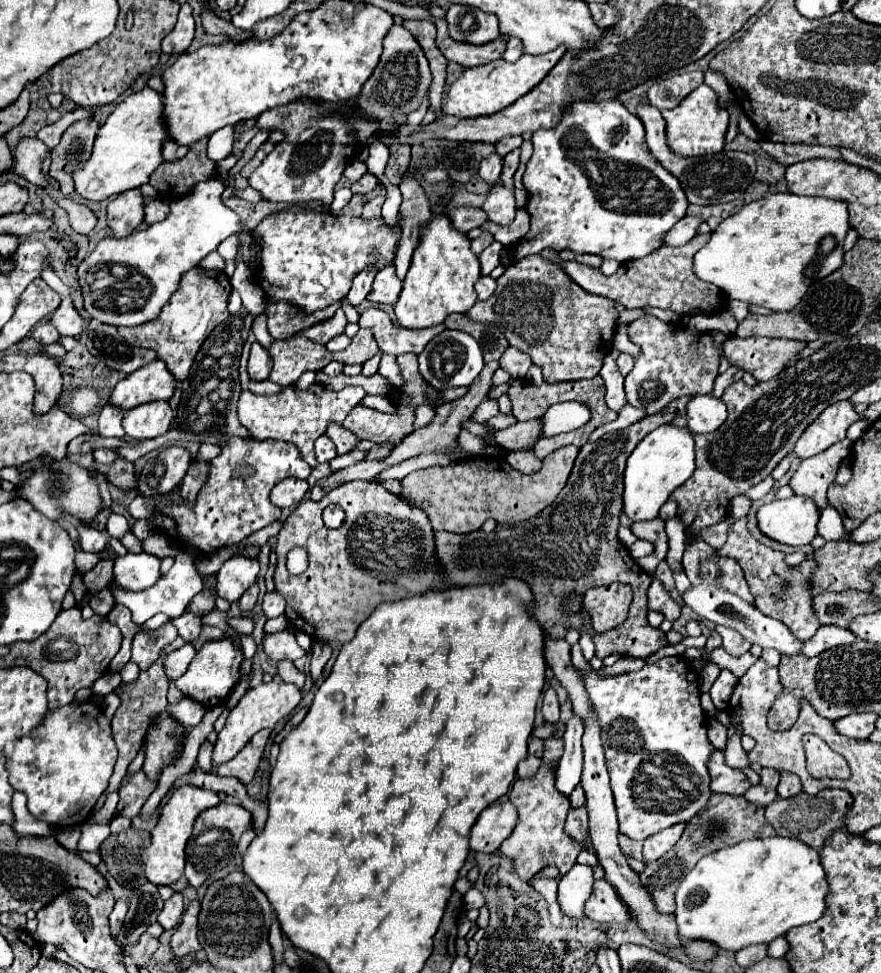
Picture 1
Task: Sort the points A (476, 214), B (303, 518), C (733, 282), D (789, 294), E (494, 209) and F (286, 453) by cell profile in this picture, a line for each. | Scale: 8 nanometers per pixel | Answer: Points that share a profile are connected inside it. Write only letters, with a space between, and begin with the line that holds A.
A
B
C D
E
F

